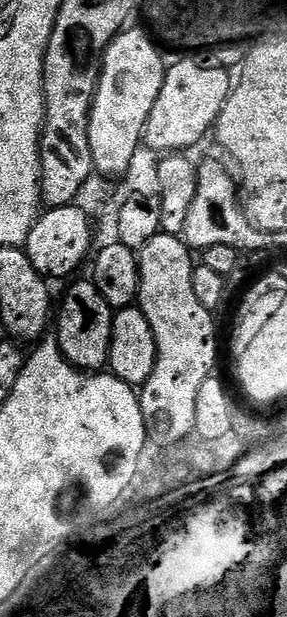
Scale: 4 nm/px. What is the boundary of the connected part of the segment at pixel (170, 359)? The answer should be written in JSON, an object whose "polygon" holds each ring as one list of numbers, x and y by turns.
{"polygon":[[160,233,137,252,137,257,140,285,136,303,144,317,148,317,148,325,152,325,156,337,156,365,152,377,140,388,140,409,144,413,147,440,159,448,170,447,194,435,200,385,215,374,218,331,214,328,215,316,200,305,192,290,196,259,179,236]]}

